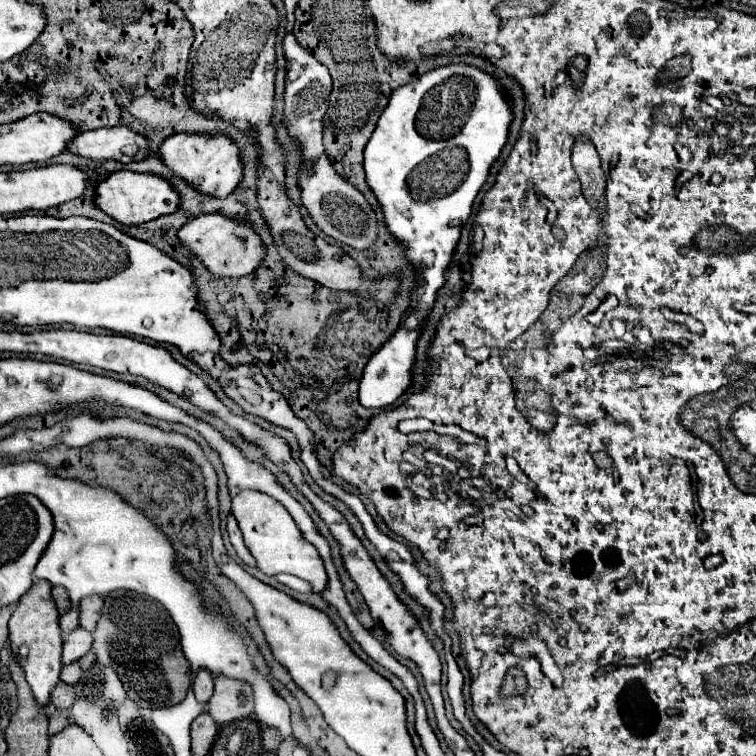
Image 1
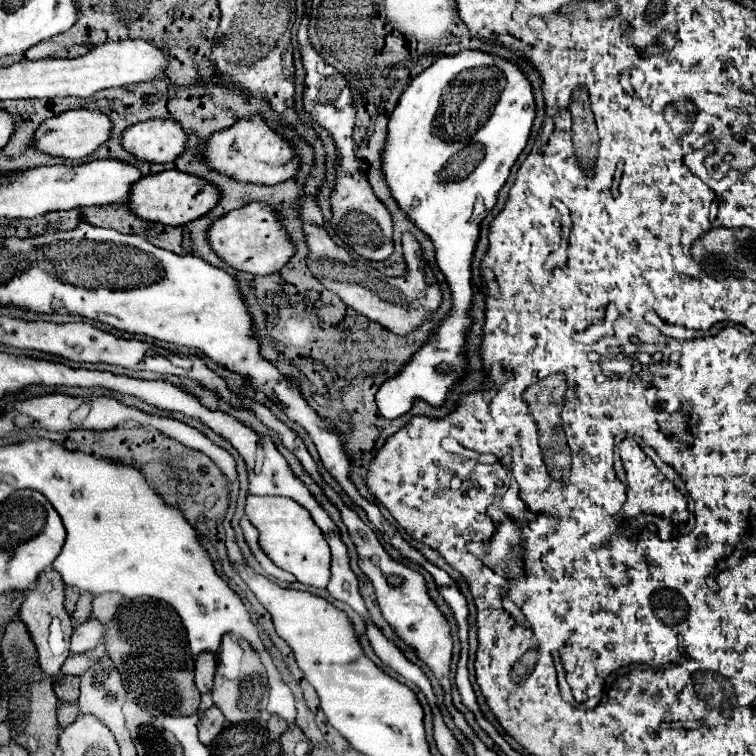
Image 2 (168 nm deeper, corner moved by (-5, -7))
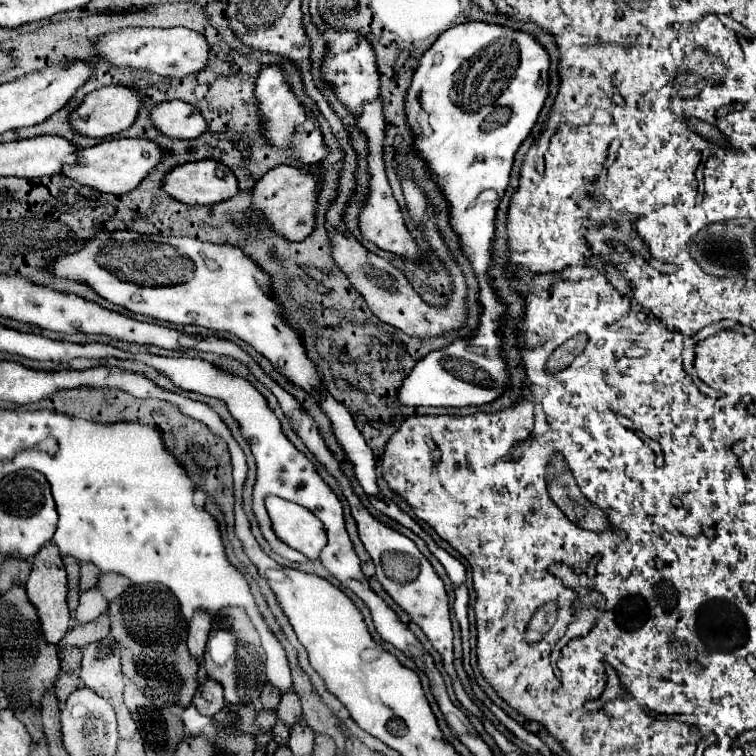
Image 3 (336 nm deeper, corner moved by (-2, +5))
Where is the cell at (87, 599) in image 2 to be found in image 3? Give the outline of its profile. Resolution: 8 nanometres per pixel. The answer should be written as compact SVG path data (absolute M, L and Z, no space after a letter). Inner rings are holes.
M81 564L81 582L79 582L79 590L89 590L97 584L99 578L99 570L93 568L93 564Z

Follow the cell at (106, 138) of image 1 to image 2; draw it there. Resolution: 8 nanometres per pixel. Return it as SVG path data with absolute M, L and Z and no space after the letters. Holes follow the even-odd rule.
M150 118L124 130L122 146L146 162L172 162L184 154L188 136L176 120Z

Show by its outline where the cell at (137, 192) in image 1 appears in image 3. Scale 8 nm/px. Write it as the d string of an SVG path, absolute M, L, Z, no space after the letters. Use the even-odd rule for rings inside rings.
M199 160L199 162L187 162L187 164L181 164L181 166L175 166L173 170L169 170L165 174L163 190L171 198L175 198L177 202L183 202L183 204L189 204L189 206L223 202L223 200L229 200L231 196L235 196L239 192L233 172L225 164L219 164L215 160ZM219 172L223 172L223 176L219 176Z

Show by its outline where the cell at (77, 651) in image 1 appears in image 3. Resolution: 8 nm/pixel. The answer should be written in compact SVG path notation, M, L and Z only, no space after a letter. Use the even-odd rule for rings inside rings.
M91 588L81 594L79 606L75 610L75 624L87 624L95 618L99 618L107 610L109 602L103 598L103 594L97 588Z

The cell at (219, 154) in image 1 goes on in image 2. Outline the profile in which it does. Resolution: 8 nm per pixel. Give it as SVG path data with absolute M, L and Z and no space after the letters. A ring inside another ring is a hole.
M260 114L240 118L232 128L220 130L212 138L208 138L204 146L206 146L204 160L208 162L210 168L244 182L278 184L288 178L294 178L300 166L296 150L282 138L282 134L272 130Z

